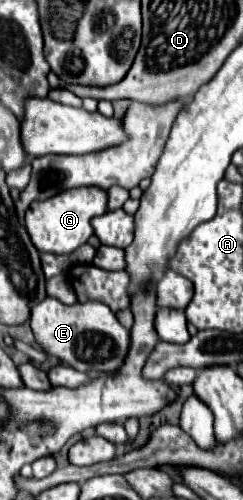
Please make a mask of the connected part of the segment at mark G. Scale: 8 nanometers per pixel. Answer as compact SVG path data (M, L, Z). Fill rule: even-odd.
M72 188L70 192L60 192L58 196L30 204L30 208L26 210L26 230L30 232L32 244L38 248L38 252L74 252L78 246L86 244L86 240L94 234L90 220L108 210L106 202L108 194L102 188Z

